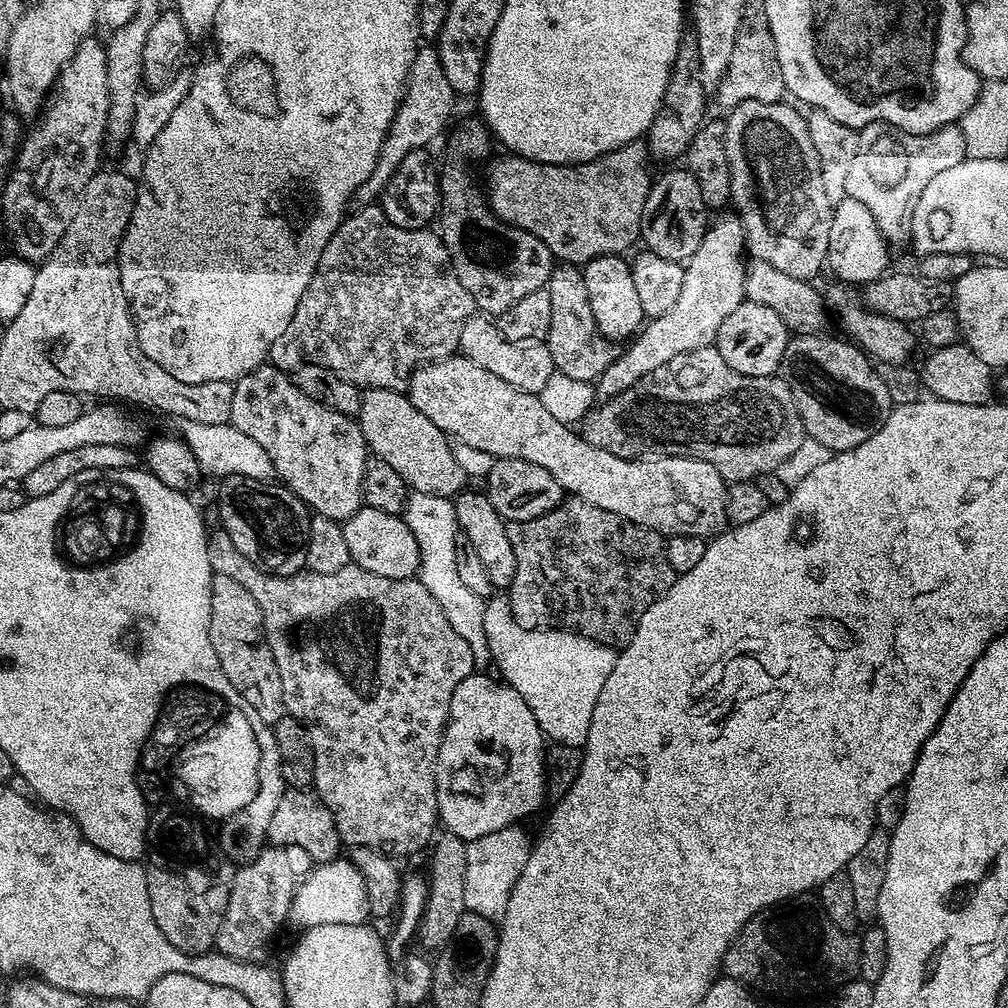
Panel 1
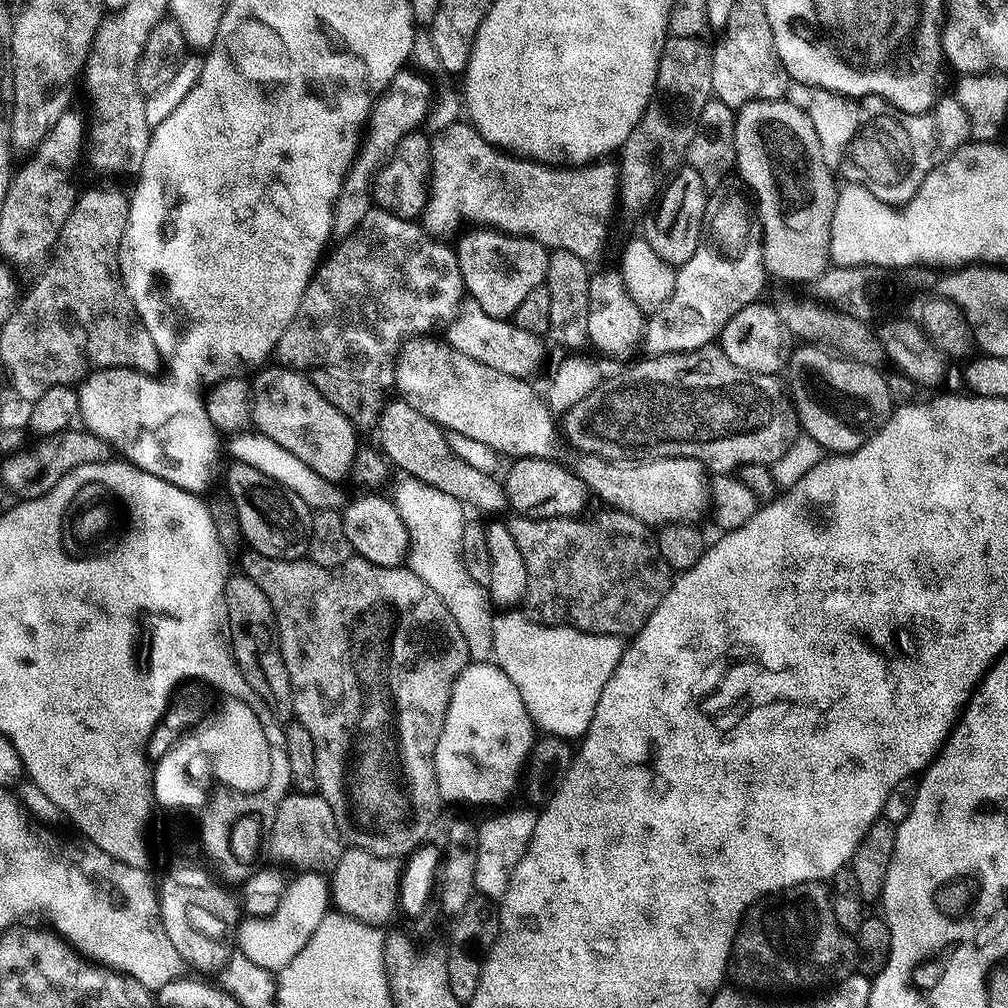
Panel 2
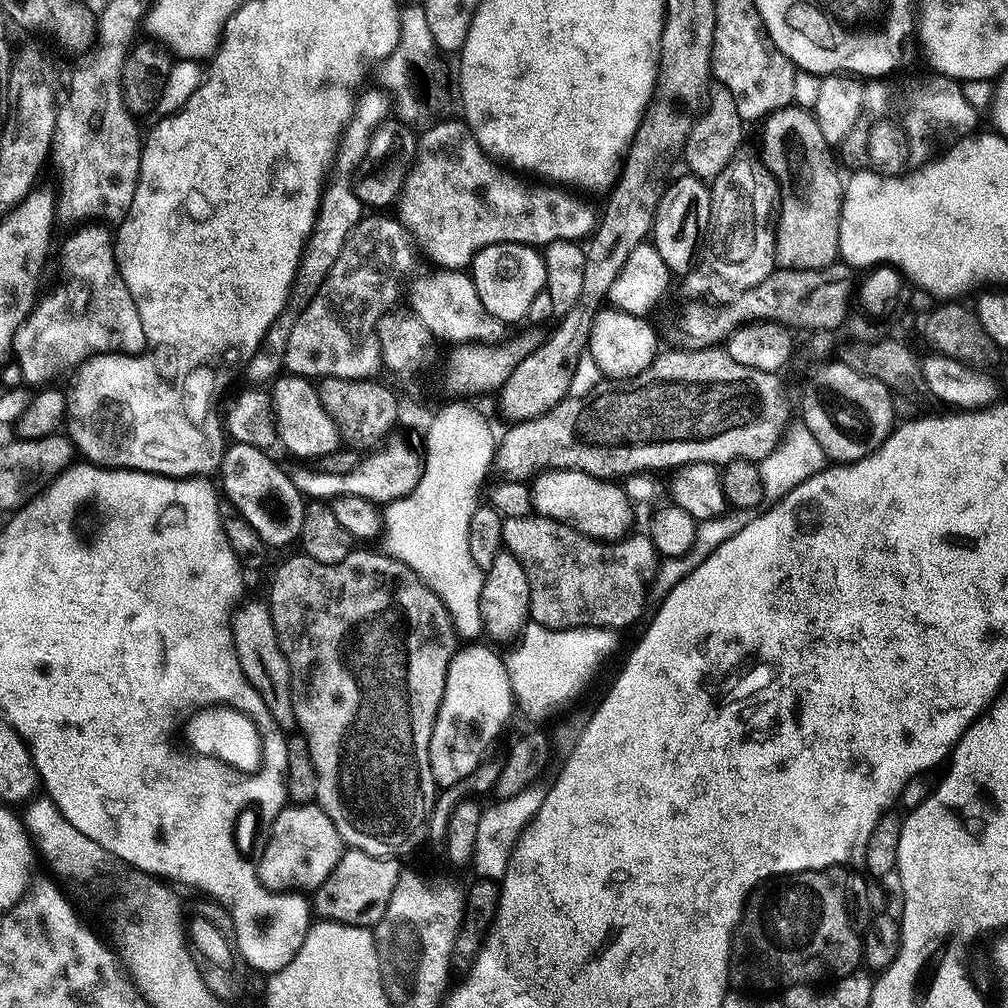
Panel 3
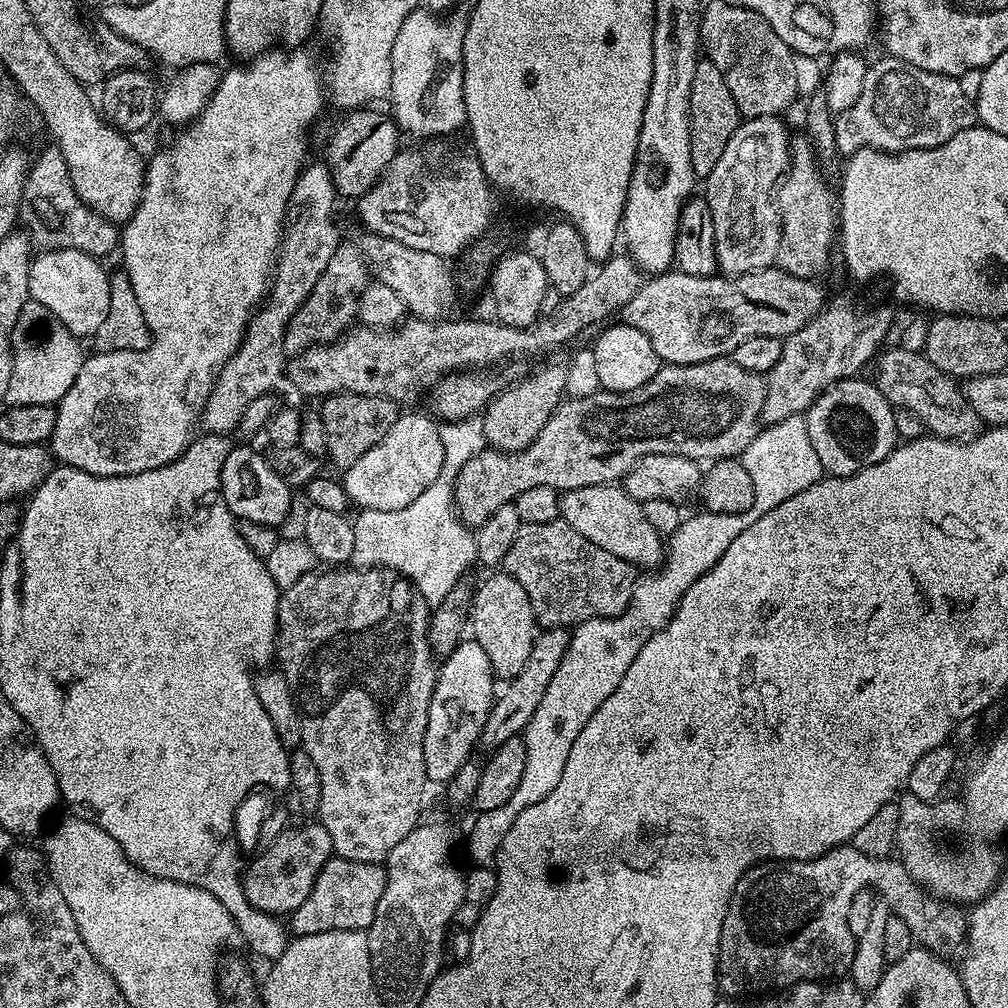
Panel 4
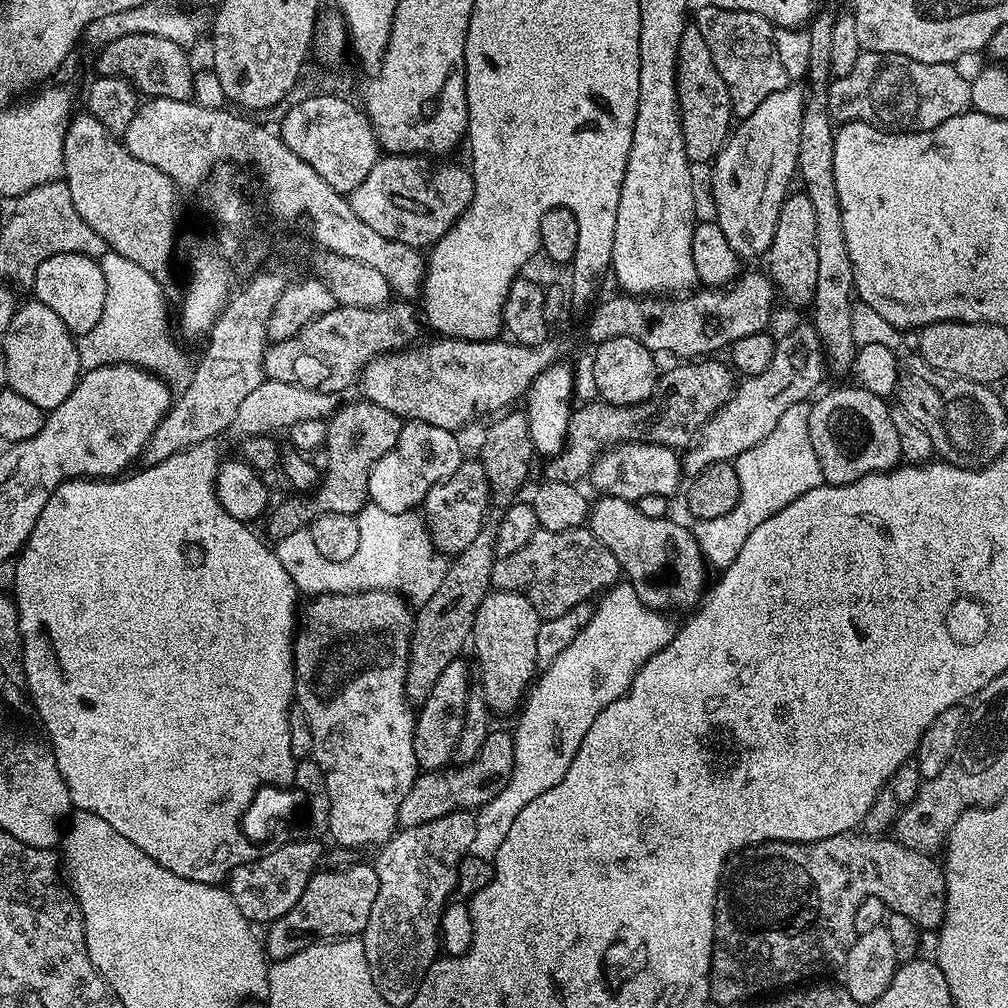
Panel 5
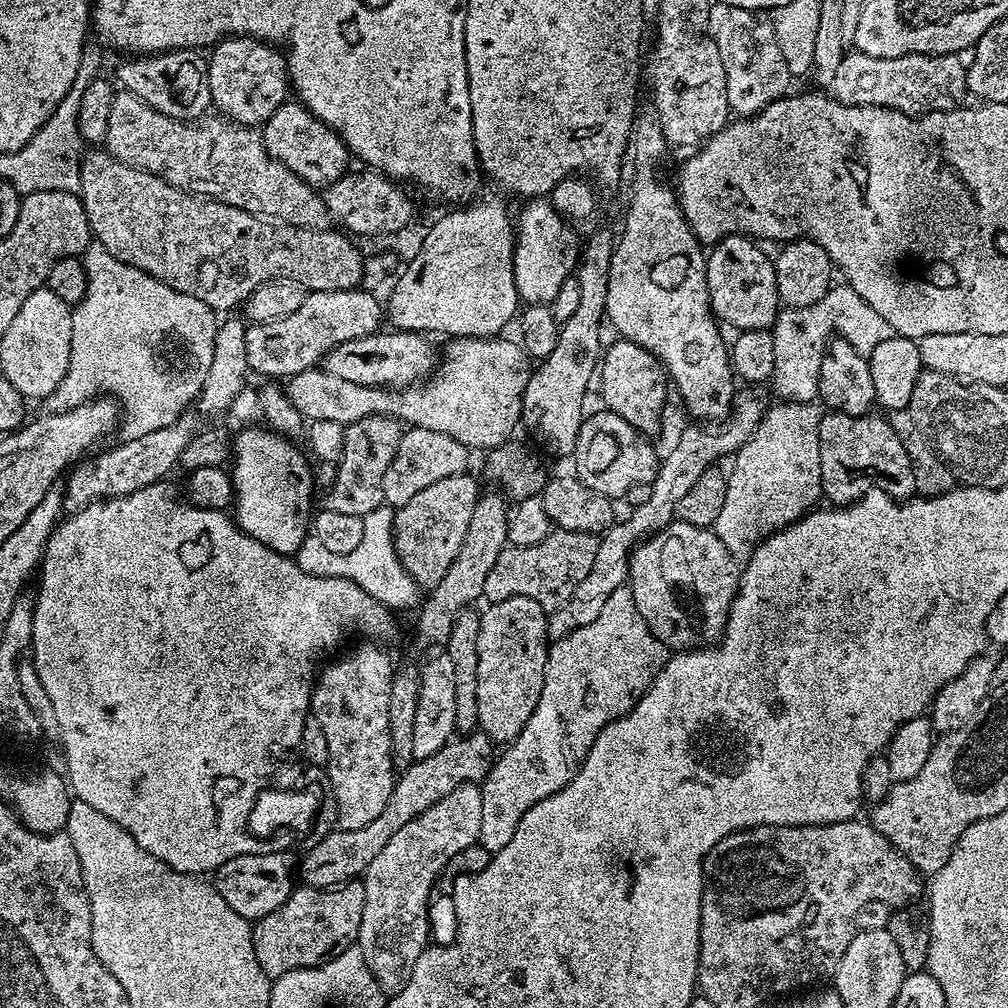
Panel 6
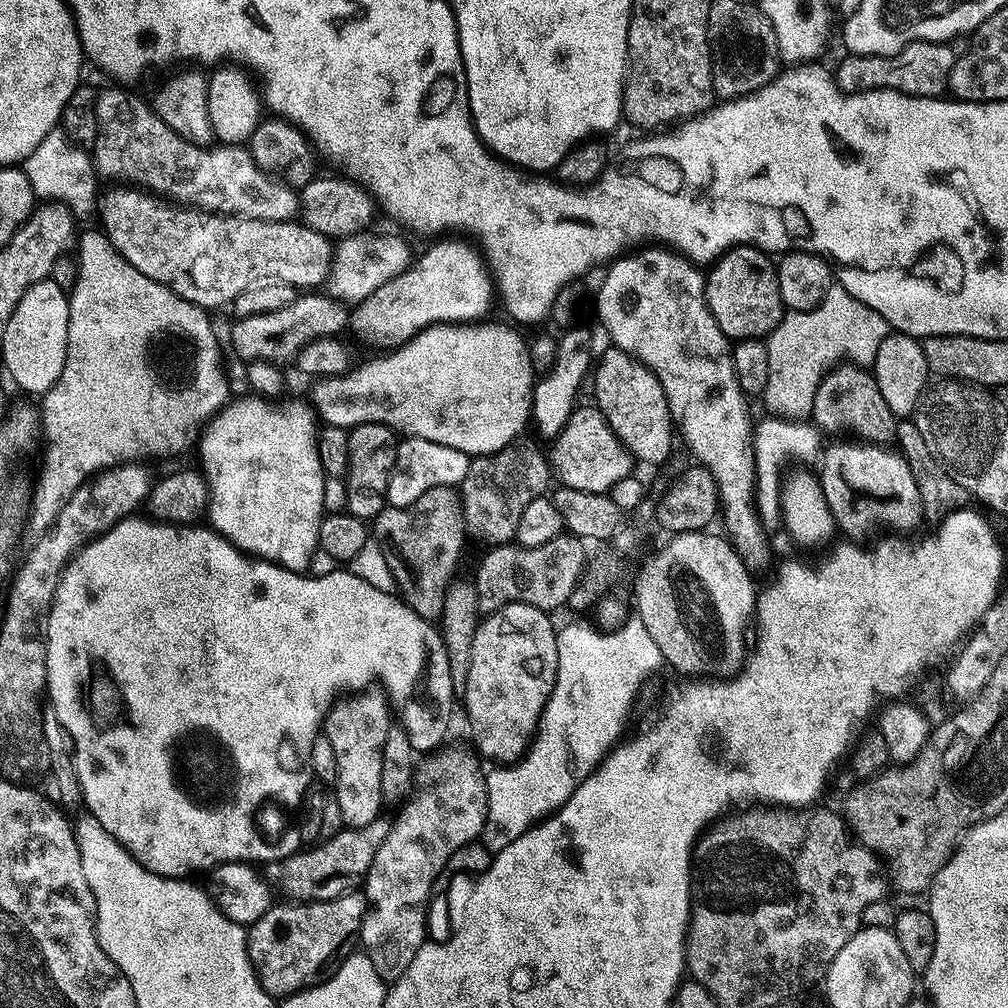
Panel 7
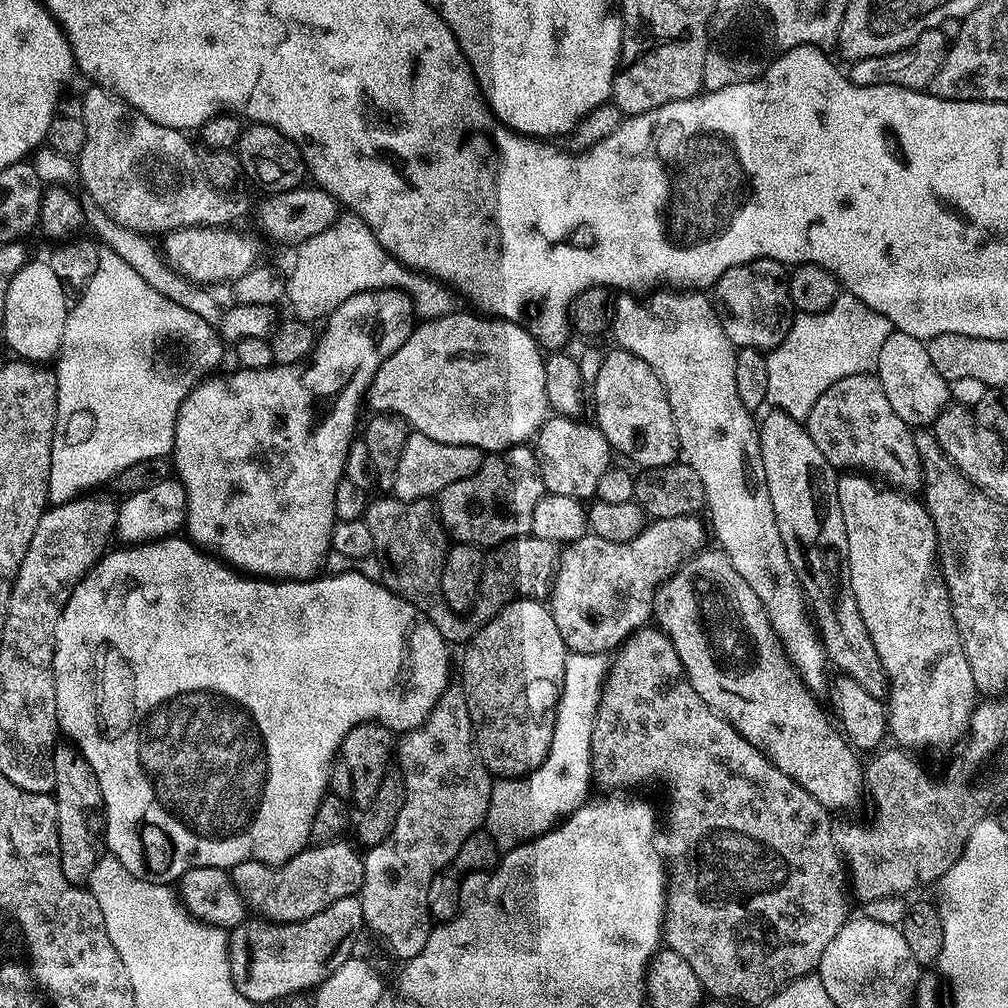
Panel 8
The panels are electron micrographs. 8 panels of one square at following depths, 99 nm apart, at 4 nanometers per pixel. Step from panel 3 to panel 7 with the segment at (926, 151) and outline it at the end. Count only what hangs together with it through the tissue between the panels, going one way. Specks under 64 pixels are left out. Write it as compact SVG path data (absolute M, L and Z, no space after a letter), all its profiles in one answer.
M919 40L910 42L901 52L893 56L853 56L845 55L845 60L837 68L834 68L836 84L844 92L869 92L875 88L889 88L895 92L905 92L911 96L935 96L945 95L950 78L950 70L954 70L956 55L950 50L948 42L938 40Z

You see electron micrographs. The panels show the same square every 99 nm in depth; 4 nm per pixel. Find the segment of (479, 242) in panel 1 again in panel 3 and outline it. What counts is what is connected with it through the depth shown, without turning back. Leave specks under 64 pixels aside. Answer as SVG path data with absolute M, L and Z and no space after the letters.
M491 244L478 250L470 265L470 275L482 306L495 320L511 326L527 317L534 297L544 291L546 266L543 255L533 245Z

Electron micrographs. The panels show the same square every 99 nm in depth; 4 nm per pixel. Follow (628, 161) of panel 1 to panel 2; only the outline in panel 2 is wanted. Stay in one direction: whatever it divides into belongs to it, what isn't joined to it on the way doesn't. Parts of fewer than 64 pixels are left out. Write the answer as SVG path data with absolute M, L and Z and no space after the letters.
M457 122L446 126L440 132L431 137L432 149L430 158L432 159L432 173L428 178L428 202L424 206L422 213L422 227L425 232L436 238L448 238L451 232L459 233L465 227L464 220L468 226L479 226L484 230L495 230L507 232L509 236L525 236L531 240L536 240L549 250L561 248L570 250L570 254L578 254L578 258L591 261L592 256L599 254L604 246L604 238L608 234L608 219L612 216L612 211L618 208L618 168L612 162L597 162L595 164L585 164L583 166L549 166L547 164L537 164L534 160L525 160L518 156L513 156L493 144L488 144L480 137L480 133L468 122Z

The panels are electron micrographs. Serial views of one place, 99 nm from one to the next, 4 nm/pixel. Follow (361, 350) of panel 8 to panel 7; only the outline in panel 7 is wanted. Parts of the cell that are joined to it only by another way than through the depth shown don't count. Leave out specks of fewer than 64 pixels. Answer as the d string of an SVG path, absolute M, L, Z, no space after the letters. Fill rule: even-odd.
M440 238L436 242L433 248L415 257L411 268L398 274L398 278L390 278L386 286L378 286L374 294L351 309L350 332L362 343L382 348L378 350L391 350L432 324L476 322L487 317L484 315L492 304L492 296L494 300L494 281L481 253L460 238ZM247 394L228 403L203 425L198 436L199 471L208 484L207 523L234 547L253 558L269 560L291 572L307 573L320 543L320 521L325 515L323 488L326 473L321 460L317 413L300 400L277 402L259 394Z

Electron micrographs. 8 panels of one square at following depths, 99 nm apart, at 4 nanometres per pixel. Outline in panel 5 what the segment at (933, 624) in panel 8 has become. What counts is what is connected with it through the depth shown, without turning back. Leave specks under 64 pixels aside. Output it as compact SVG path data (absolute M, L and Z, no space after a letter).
M861 386L854 388L836 388L833 392L828 392L820 401L815 401L810 410L810 442L814 446L814 454L818 454L818 462L822 466L822 474L824 475L824 484L852 484L858 478L869 476L871 472L890 472L893 468L901 463L902 457L900 447L898 446L898 430L894 430L894 422L890 411L890 404L887 399L878 394L871 393L870 390Z

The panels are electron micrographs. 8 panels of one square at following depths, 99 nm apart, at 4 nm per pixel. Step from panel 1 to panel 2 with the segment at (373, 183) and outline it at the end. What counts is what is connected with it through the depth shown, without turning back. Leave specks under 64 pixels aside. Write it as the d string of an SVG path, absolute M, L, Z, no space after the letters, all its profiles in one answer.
M403 68L393 78L387 90L373 101L356 157L340 186L336 200L333 201L331 235L335 239L341 240L350 235L361 224L368 211L371 211L371 180L376 169L391 155L402 137L415 131L424 122L432 100L432 86L430 90L425 80L427 79L423 75Z

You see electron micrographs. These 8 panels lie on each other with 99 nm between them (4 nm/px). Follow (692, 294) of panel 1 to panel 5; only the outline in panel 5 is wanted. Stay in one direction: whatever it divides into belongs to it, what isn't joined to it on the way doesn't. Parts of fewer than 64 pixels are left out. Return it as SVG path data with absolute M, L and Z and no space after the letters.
M796 82L778 90L778 94L770 94L754 114L743 117L733 127L724 149L711 161L712 168L712 204L716 207L714 219L716 225L726 234L726 242L730 242L730 250L734 250L742 258L748 256L763 257L767 253L770 242L774 238L774 230L778 226L780 208L790 195L788 187L797 175L799 162L799 139L802 135L802 118L806 101L805 89Z

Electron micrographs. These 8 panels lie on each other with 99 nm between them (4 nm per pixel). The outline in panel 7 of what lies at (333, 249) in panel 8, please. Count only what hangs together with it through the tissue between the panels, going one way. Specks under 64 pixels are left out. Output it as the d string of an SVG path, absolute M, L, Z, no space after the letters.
M365 230L354 236L343 237L335 245L332 267L326 279L326 292L333 300L355 306L365 300L378 286L386 286L390 278L398 278L414 263L414 251L400 236L383 236L380 232Z

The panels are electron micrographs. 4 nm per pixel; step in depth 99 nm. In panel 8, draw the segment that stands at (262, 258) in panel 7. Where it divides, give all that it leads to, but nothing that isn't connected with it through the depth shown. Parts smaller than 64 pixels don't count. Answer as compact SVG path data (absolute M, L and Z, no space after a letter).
M199 226L176 228L163 237L162 256L169 268L194 284L226 284L257 267L260 244L244 232L235 232L232 226Z

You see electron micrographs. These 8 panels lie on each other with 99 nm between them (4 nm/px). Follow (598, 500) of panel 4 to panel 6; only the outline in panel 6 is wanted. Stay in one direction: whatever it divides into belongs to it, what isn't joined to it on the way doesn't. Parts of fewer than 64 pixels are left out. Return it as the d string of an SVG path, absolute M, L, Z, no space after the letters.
M675 519L633 550L628 559L628 584L632 589L634 606L638 606L638 614L642 614L654 638L662 641L665 649L673 653L687 652L707 648L710 642L723 637L728 611L732 609L736 591L740 589L741 571L741 565L730 554L730 550L722 546L712 528L690 526Z

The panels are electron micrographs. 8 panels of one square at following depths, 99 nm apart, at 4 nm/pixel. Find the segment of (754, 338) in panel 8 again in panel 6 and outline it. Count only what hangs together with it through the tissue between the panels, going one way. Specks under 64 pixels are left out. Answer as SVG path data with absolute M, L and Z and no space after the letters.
M737 234L716 241L706 252L704 274L708 287L708 305L712 307L712 314L721 325L729 324L736 332L758 330L759 328L771 329L776 321L777 313L782 308L773 257L767 256L759 247L763 248L755 239Z

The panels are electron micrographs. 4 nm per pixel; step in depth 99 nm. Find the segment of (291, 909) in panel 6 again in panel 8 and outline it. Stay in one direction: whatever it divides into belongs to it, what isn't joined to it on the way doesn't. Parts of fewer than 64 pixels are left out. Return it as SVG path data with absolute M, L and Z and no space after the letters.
M359 895L338 898L326 910L314 914L314 918L306 918L302 922L290 922L289 924L275 924L272 920L263 918L249 918L231 929L228 938L228 957L232 977L238 986L238 990L247 998L253 1006L260 1004L272 1004L275 1000L287 1001L304 991L315 990L320 987L342 962L353 959L356 948L356 939L360 931L365 931L364 915L362 914L362 902Z

